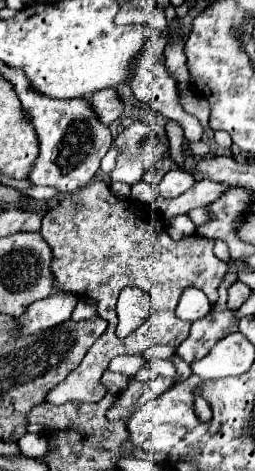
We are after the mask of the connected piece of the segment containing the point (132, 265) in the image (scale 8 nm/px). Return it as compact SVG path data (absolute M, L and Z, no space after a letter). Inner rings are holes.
M104 180L90 182L84 188L66 194L66 198L44 216L42 238L52 250L50 270L54 286L62 292L92 298L98 306L98 316L108 320L108 330L88 350L82 364L66 380L62 380L48 392L46 402L50 404L64 404L70 400L98 402L106 394L100 378L114 356L142 356L148 348L156 344L178 346L182 340L186 340L190 324L174 316L178 304L176 300L188 286L200 288L208 296L208 300L218 300L218 286L228 268L222 260L214 256L214 240L196 234L180 242L170 240L166 226L156 226L154 222L150 222L150 218L144 220L144 216L140 216L140 212L134 208L134 202L116 198L108 182ZM126 286L146 290L146 294L152 298L152 310L148 310L146 321L133 335L120 340L114 334L118 324L116 300L120 290Z

